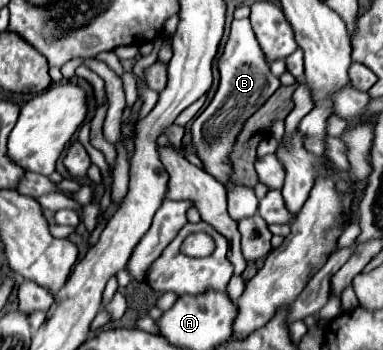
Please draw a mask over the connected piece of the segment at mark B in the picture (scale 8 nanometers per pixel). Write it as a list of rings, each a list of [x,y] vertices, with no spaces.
[[[247,18],[231,22],[229,38],[223,46],[223,54],[219,56],[217,68],[221,74],[219,88],[217,88],[211,104],[205,108],[205,112],[193,120],[191,142],[195,146],[195,154],[199,156],[199,160],[203,164],[203,170],[207,170],[207,174],[215,176],[215,180],[219,180],[227,188],[229,214],[235,220],[241,220],[241,218],[253,216],[257,212],[259,200],[257,200],[253,188],[233,182],[233,178],[231,178],[233,166],[231,166],[229,154],[233,152],[237,136],[243,130],[245,122],[255,114],[257,108],[261,108],[275,94],[275,90],[281,86],[281,82],[271,72],[267,60],[263,60],[263,50],[259,48],[259,42],[255,40],[255,32]]]

